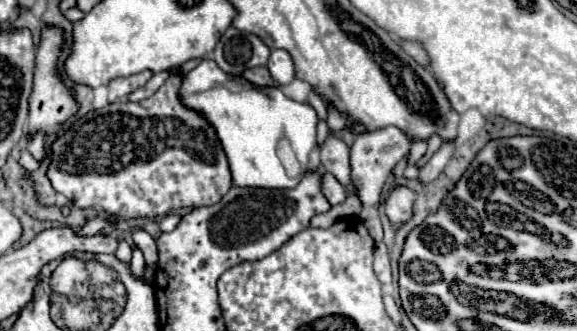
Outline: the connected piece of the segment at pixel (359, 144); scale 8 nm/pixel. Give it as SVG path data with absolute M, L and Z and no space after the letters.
M383 127L383 131L369 131L369 133L357 135L351 147L351 177L357 183L357 197L361 199L361 205L363 205L359 219L363 221L363 225L367 227L367 231L375 241L383 239L381 219L377 211L383 183L391 173L391 169L399 163L399 159L409 153L411 145L413 145L411 139L407 139L407 135L403 135L403 131L399 131L397 127Z

